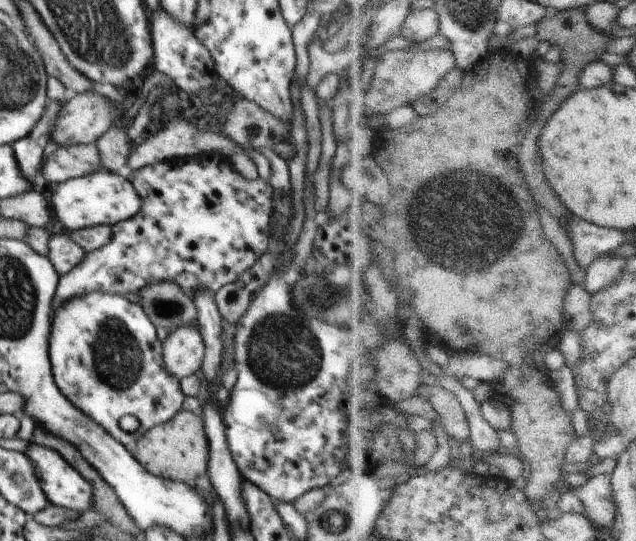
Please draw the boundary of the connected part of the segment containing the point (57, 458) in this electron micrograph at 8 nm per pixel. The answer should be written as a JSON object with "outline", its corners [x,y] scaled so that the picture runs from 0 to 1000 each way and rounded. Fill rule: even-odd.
{"outline":[[[47,815],[38,837],[53,861],[53,874],[60,880],[63,896],[69,906],[69,915],[80,926],[82,932],[113,941],[126,948],[142,939],[145,924],[145,896],[105,854],[91,834],[60,823],[53,815]]]}

